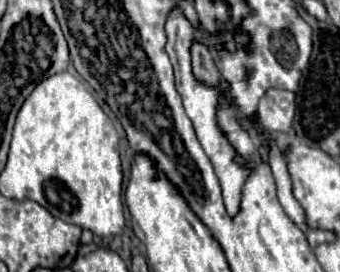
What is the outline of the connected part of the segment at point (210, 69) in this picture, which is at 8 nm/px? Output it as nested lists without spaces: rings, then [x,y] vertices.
[[[199,43],[193,45],[193,73],[197,79],[201,79],[207,85],[217,85],[221,81],[221,73],[215,65],[215,57],[209,53],[207,47],[201,47]]]

